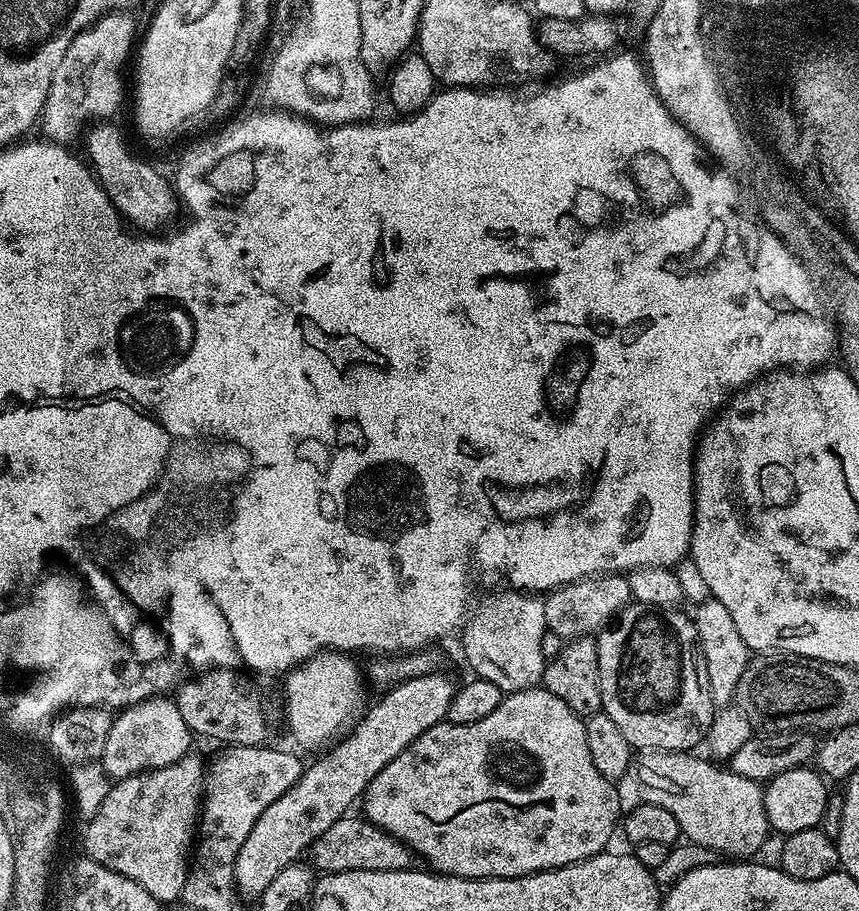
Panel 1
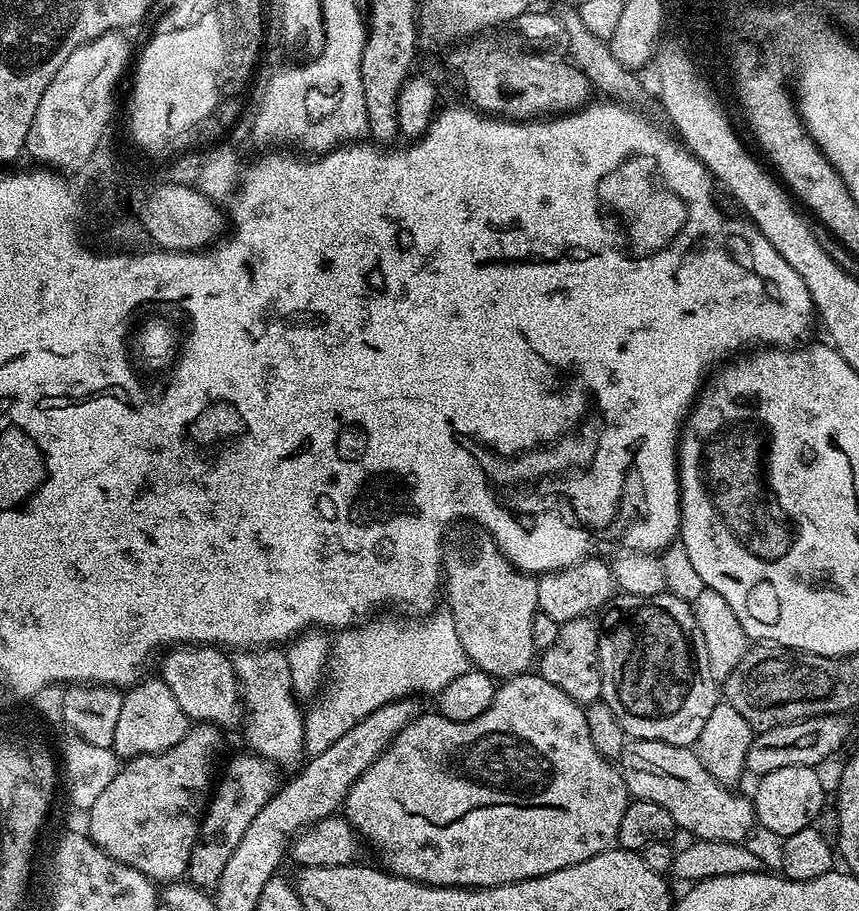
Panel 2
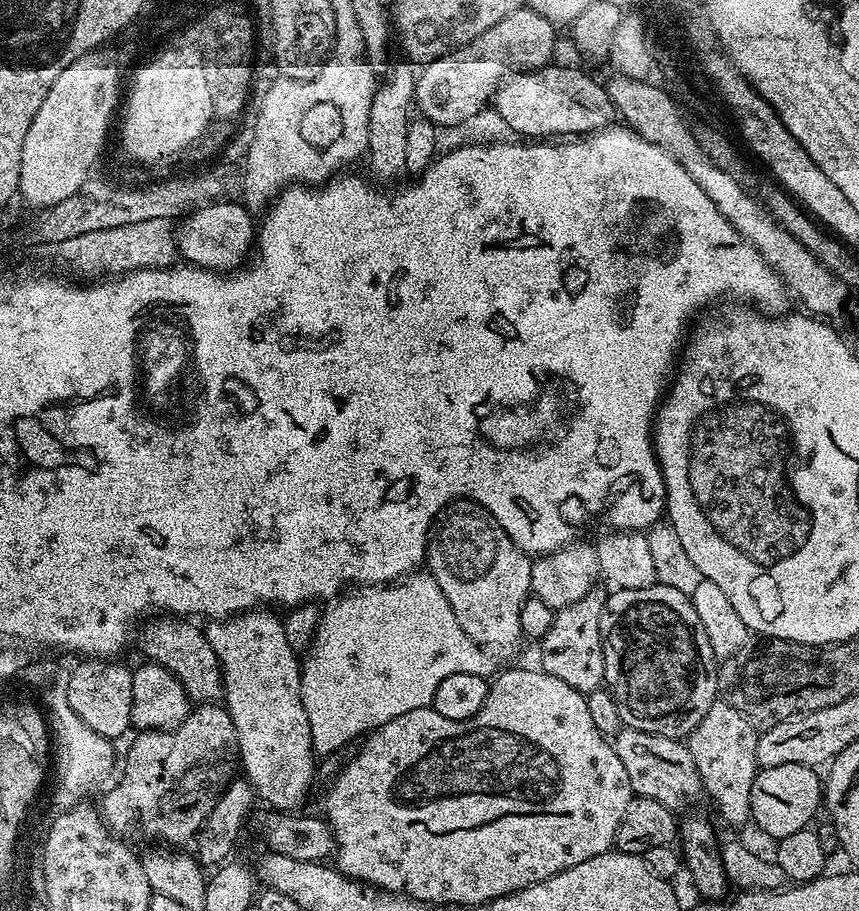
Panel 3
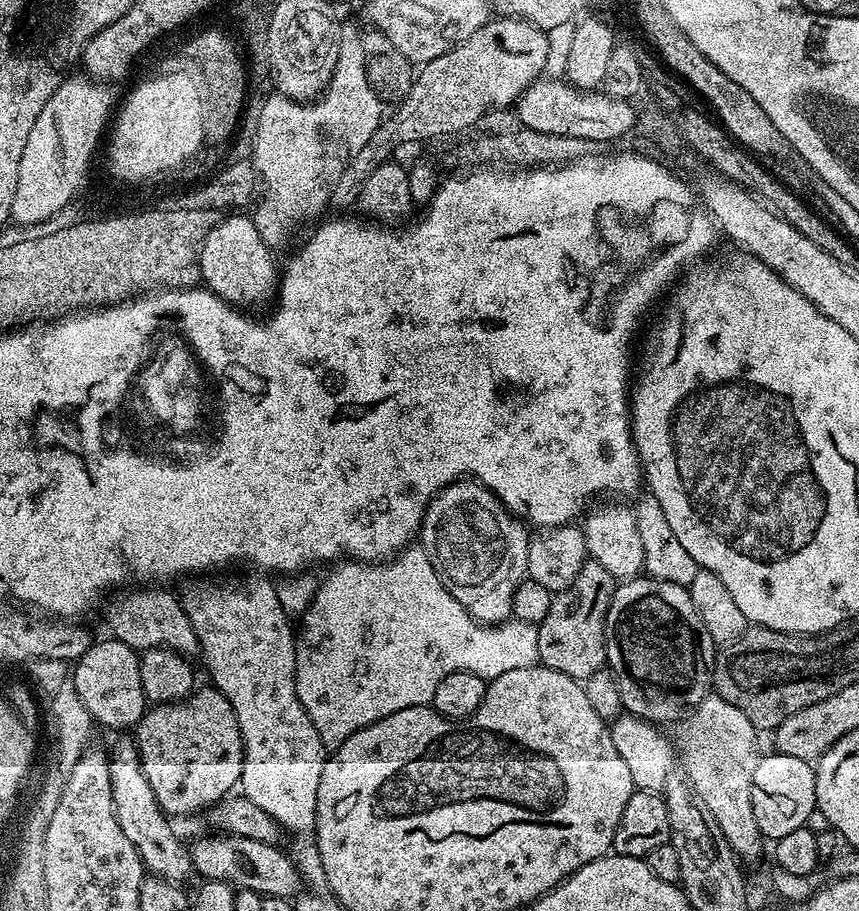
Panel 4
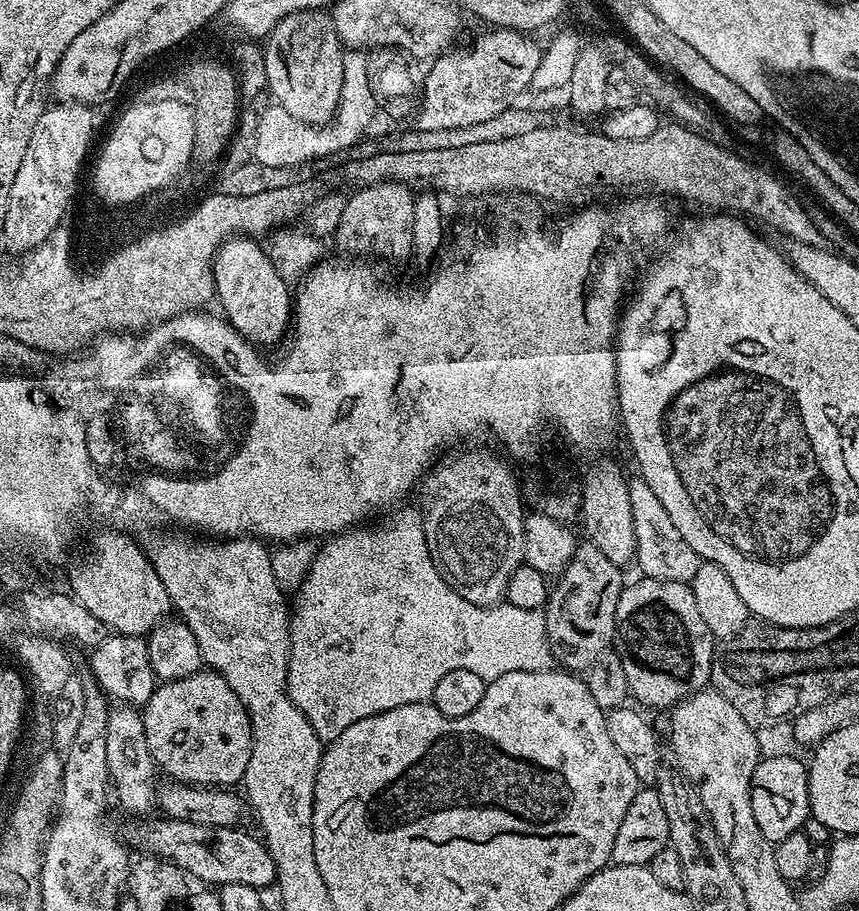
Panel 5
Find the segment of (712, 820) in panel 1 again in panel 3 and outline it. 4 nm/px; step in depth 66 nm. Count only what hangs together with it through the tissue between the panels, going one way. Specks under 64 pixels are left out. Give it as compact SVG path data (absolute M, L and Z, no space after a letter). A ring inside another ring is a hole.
M623 727L614 737L614 747L618 758L622 758L622 766L626 766L626 774L630 774L630 786L635 795L654 798L654 802L662 802L662 806L673 810L681 810L688 800L701 795L700 775L687 743Z

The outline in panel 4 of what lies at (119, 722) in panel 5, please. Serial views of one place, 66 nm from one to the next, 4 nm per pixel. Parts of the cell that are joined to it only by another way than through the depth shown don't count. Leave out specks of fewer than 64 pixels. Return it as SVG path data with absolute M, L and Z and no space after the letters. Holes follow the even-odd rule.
M120 734L107 749L110 786L112 787L112 805L122 826L122 834L134 842L140 855L140 861L153 876L164 880L184 882L188 875L193 875L192 856L189 847L172 833L169 817L161 812L154 790L140 765L140 751L131 735Z

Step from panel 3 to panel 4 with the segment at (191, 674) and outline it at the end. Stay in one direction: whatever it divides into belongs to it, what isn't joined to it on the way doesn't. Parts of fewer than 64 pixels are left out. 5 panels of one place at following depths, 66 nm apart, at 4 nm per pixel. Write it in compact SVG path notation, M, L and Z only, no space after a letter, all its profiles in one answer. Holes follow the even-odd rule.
M148 586L145 592L128 592L121 600L116 600L108 608L108 628L113 637L121 640L126 646L137 650L149 648L169 648L171 652L179 652L185 658L195 657L200 651L200 643L194 634L194 626L190 626L190 618L184 613L184 605L168 592L163 592L163 587Z

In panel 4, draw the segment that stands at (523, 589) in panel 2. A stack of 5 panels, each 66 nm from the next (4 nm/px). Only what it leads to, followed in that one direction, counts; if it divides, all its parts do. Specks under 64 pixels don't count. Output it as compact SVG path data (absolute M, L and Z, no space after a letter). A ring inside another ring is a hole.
M465 478L442 489L428 503L418 540L446 590L458 602L462 602L462 606L475 620L495 626L503 624L513 615L512 599L528 575L527 552L530 533L528 534L527 530L529 531L525 521L513 516L508 507L492 493L491 488L485 488L475 479Z

